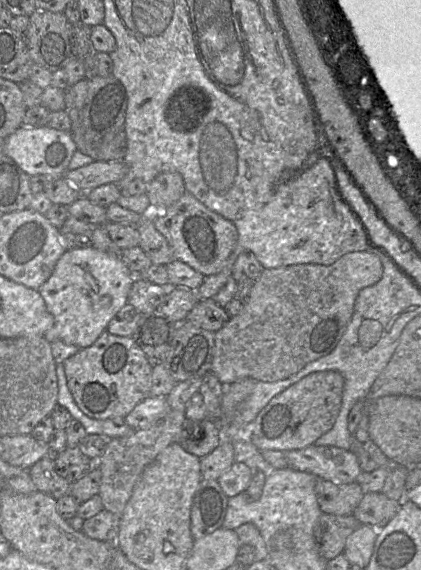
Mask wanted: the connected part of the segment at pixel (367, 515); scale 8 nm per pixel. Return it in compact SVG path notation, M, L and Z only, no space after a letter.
M365 492L352 516L363 525L381 528L399 512L401 502L389 499L382 493Z

